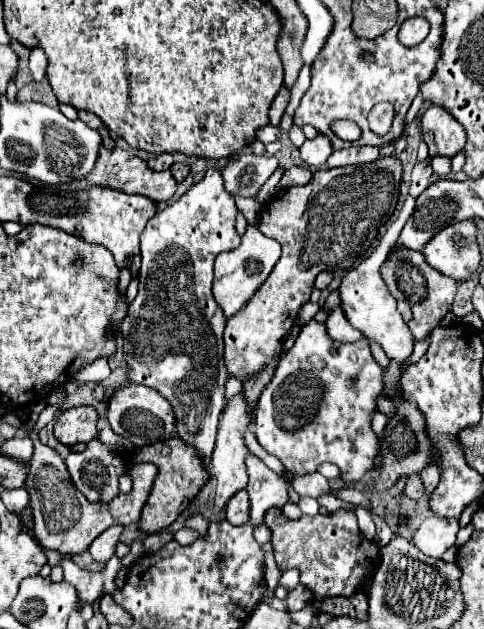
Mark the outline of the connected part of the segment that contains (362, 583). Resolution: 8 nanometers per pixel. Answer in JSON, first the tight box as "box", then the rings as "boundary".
{"box":[264,509,380,599],"boundary":[[[272,509],[268,515],[264,515],[264,525],[272,531],[270,543],[278,569],[298,569],[300,585],[308,587],[314,593],[314,599],[328,599],[336,595],[348,597],[358,589],[370,589],[372,575],[380,559],[380,547],[376,541],[368,541],[360,533],[354,511],[338,509],[328,515],[302,515],[300,519],[292,521],[286,519],[282,509]]]}

